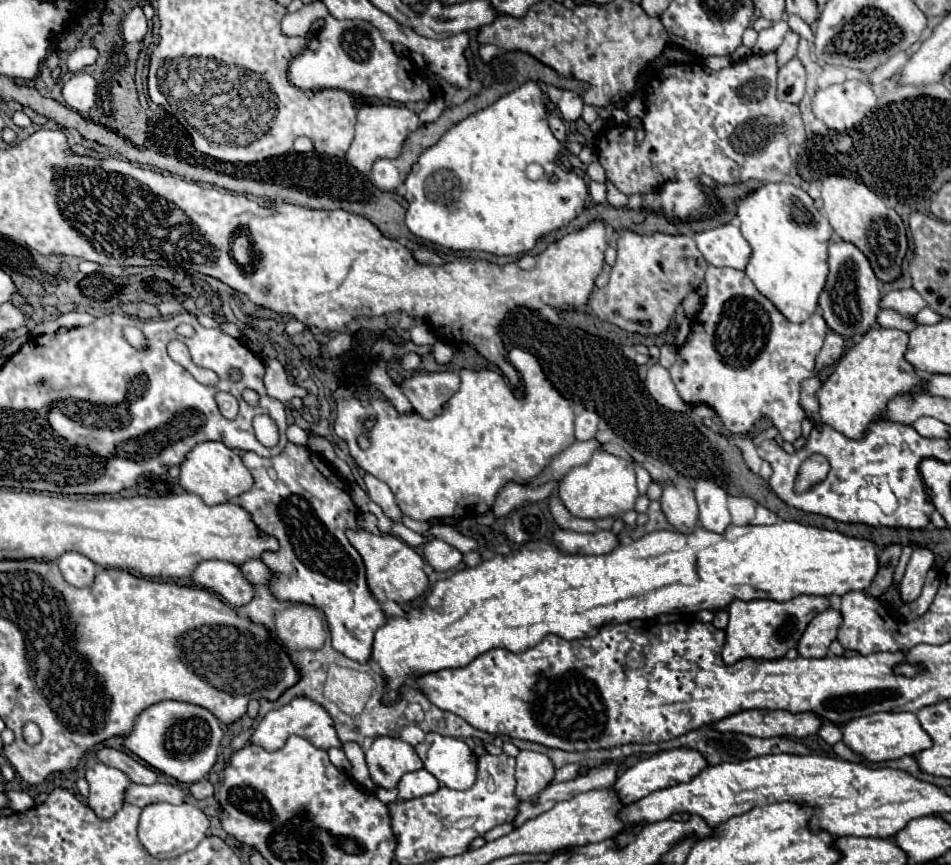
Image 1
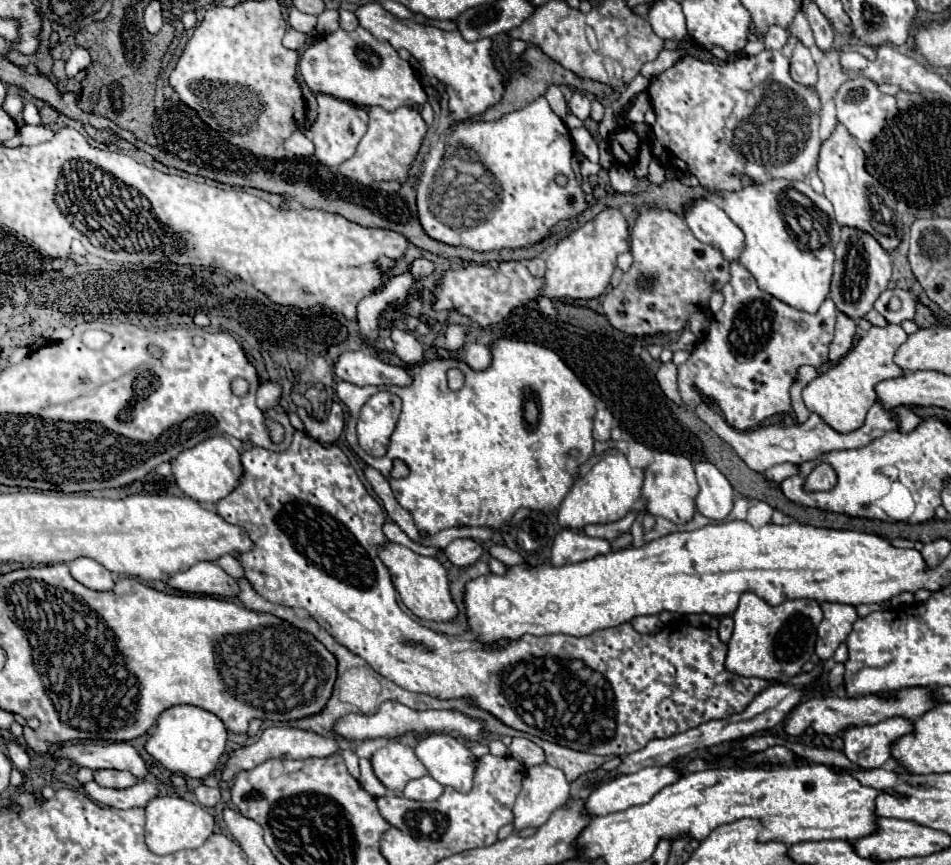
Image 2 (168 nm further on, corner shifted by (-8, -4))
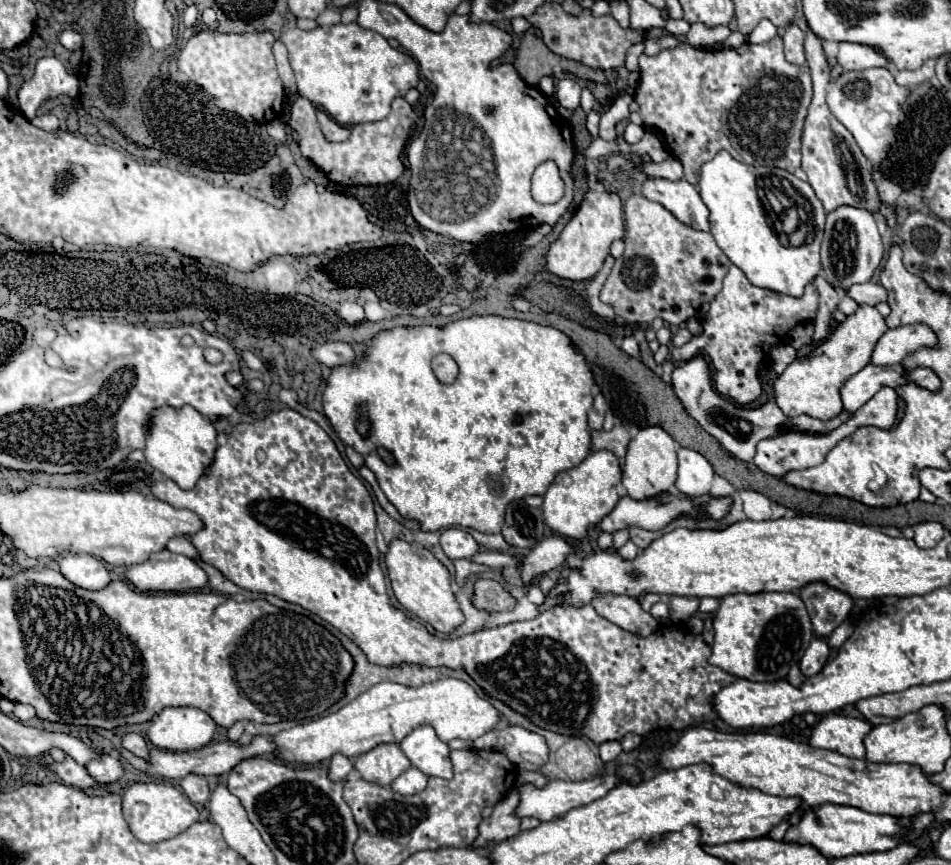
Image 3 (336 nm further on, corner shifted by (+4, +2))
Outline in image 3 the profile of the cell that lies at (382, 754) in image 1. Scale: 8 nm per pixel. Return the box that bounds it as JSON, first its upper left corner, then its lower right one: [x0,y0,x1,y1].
[354,743,410,785]

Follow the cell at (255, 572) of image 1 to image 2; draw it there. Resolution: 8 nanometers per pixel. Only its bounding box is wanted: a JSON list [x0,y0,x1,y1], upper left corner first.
[216,555,244,579]

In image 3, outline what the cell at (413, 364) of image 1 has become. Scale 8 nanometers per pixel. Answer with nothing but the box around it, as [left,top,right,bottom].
[362,301,386,321]

